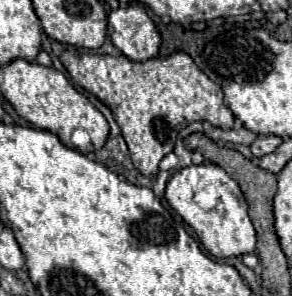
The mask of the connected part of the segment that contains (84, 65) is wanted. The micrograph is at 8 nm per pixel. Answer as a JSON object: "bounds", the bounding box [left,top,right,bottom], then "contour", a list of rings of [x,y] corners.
{"bounds":[61,47,235,177],"contour":[[[67,47],[61,53],[61,63],[75,85],[93,93],[111,109],[123,131],[135,169],[147,177],[157,175],[159,161],[173,151],[179,129],[187,127],[189,123],[209,121],[213,127],[233,127],[235,117],[223,103],[221,87],[213,83],[183,51],[177,51],[165,59],[137,63],[125,55],[91,55],[77,53],[73,47]]]}

